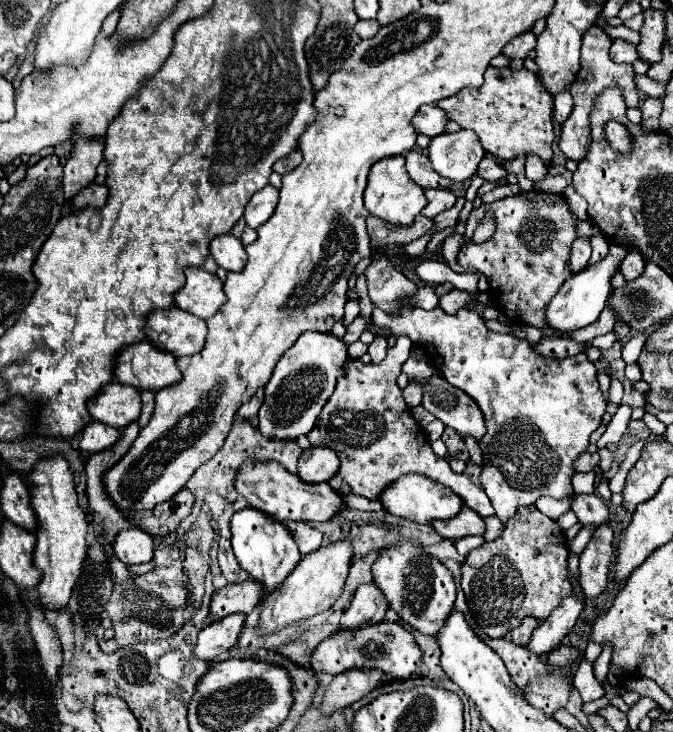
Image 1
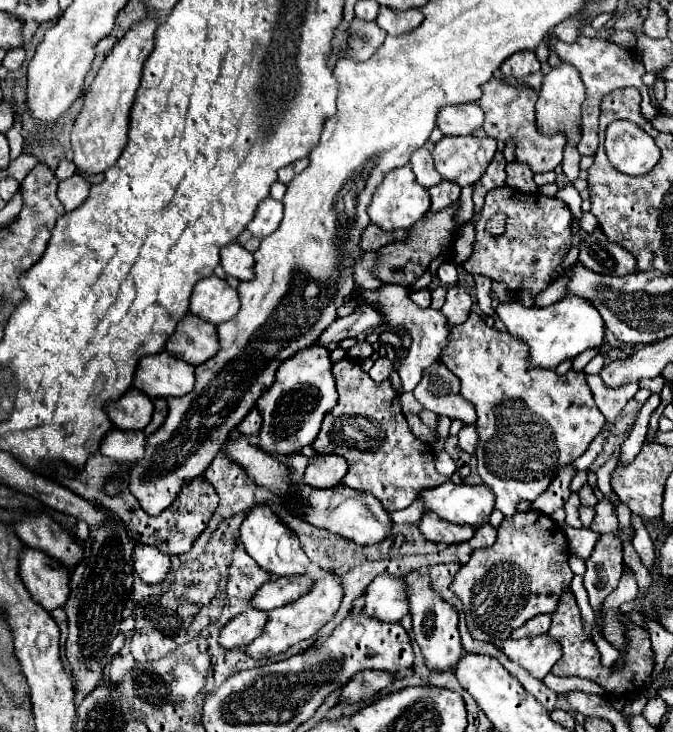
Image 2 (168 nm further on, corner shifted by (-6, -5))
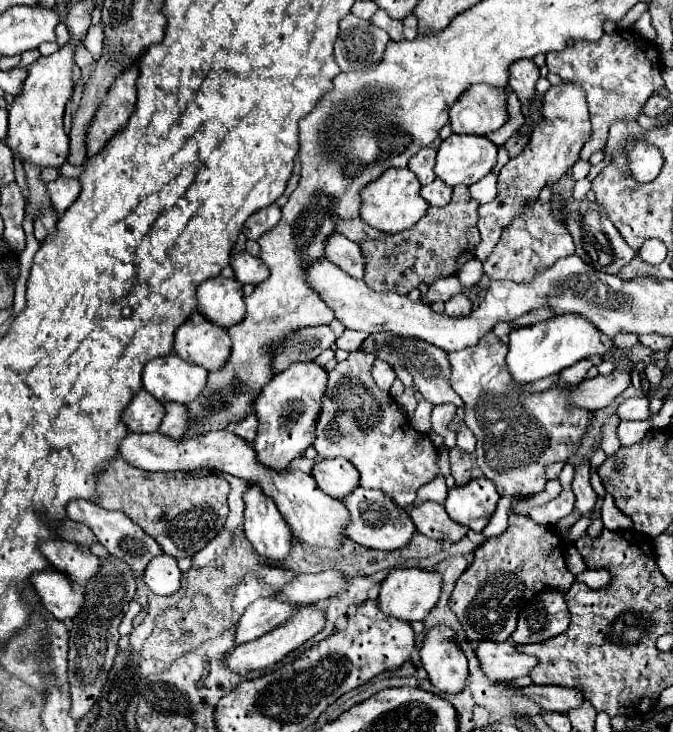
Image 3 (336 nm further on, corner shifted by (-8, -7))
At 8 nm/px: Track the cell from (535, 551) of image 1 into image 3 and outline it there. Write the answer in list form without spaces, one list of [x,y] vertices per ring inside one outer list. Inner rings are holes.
[[[511,514],[507,530],[475,550],[473,564],[461,574],[449,598],[449,608],[463,624],[467,638],[505,642],[513,634],[521,610],[533,598],[543,592],[565,594],[575,582],[565,564],[565,550],[567,544],[555,526],[541,526],[527,516]]]

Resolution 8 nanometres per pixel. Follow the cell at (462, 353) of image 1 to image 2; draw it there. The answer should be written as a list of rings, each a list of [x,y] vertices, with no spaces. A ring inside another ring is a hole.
[[[469,314],[467,322],[451,328],[451,342],[441,352],[441,360],[461,380],[463,398],[477,410],[477,472],[483,484],[495,492],[495,508],[505,516],[513,516],[517,502],[535,500],[543,494],[555,478],[557,466],[567,466],[579,458],[605,424],[605,416],[595,406],[593,394],[585,382],[585,372],[569,370],[559,376],[555,372],[527,368],[527,360],[523,360],[523,344],[507,332],[485,326],[479,314]]]

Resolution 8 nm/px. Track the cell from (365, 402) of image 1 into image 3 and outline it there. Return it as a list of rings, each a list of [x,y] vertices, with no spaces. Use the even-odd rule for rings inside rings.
[[[351,352],[347,360],[329,372],[313,448],[321,458],[347,458],[357,468],[363,488],[381,490],[397,506],[407,508],[415,502],[417,490],[439,474],[437,448],[427,434],[419,434],[409,426],[407,416],[399,410],[391,394],[373,382],[374,361],[374,353]]]

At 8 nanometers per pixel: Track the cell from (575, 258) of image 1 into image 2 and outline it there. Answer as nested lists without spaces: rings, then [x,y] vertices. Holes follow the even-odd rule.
[[[565,270],[565,274],[563,274],[555,284],[547,286],[547,288],[535,298],[535,306],[537,306],[537,308],[545,308],[545,306],[551,306],[551,304],[559,302],[559,300],[565,296],[565,288],[563,288],[565,282],[567,282],[567,270]]]

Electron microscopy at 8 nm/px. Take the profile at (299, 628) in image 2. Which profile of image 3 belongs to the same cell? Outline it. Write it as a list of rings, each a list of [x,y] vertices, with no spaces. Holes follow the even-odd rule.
[[[301,606],[301,608],[297,608],[297,614],[293,618],[289,618],[289,622],[277,626],[273,632],[269,632],[257,640],[251,640],[247,644],[235,646],[235,650],[225,658],[225,664],[227,664],[227,668],[231,668],[233,672],[237,672],[241,676],[245,676],[251,670],[269,668],[273,664],[277,664],[279,660],[283,660],[289,652],[299,648],[305,640],[319,634],[323,630],[323,626],[325,626],[325,610],[319,610],[315,606]]]

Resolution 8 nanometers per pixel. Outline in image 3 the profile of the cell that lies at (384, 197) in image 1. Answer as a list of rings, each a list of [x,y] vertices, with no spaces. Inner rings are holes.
[[[389,168],[375,182],[367,184],[361,190],[361,198],[363,198],[361,218],[369,226],[373,226],[373,228],[377,228],[381,232],[387,232],[387,234],[407,230],[413,224],[417,224],[419,218],[429,208],[429,204],[425,202],[425,198],[421,198],[419,190],[421,190],[421,184],[419,184],[417,176],[409,168],[399,168],[399,170],[397,168]]]

